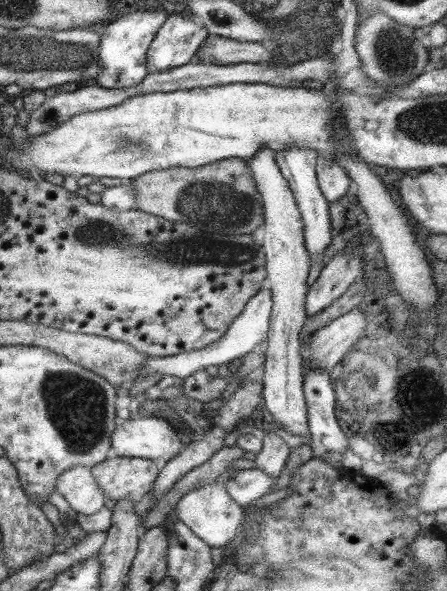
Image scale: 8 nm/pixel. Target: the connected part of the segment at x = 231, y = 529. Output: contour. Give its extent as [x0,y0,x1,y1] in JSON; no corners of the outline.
[173,482,245,548]

